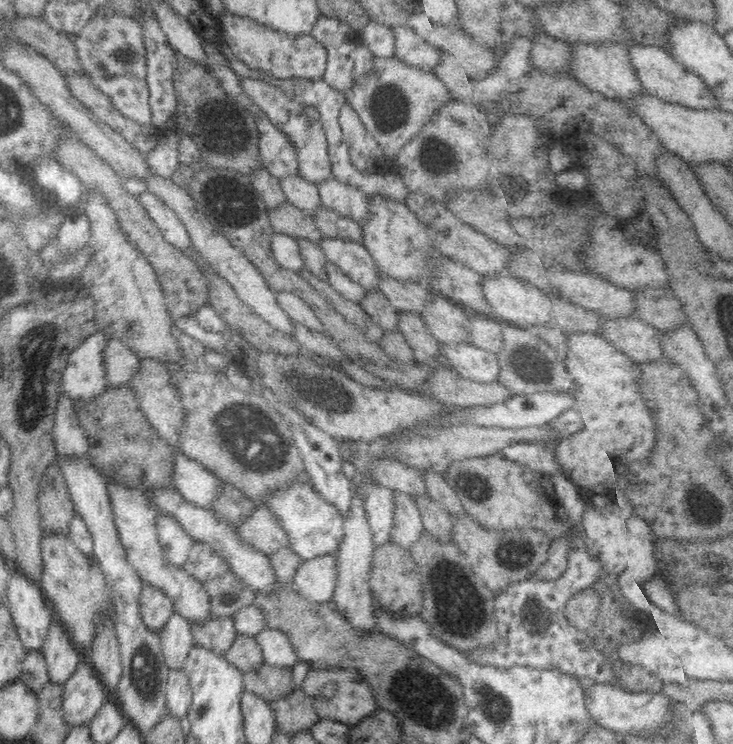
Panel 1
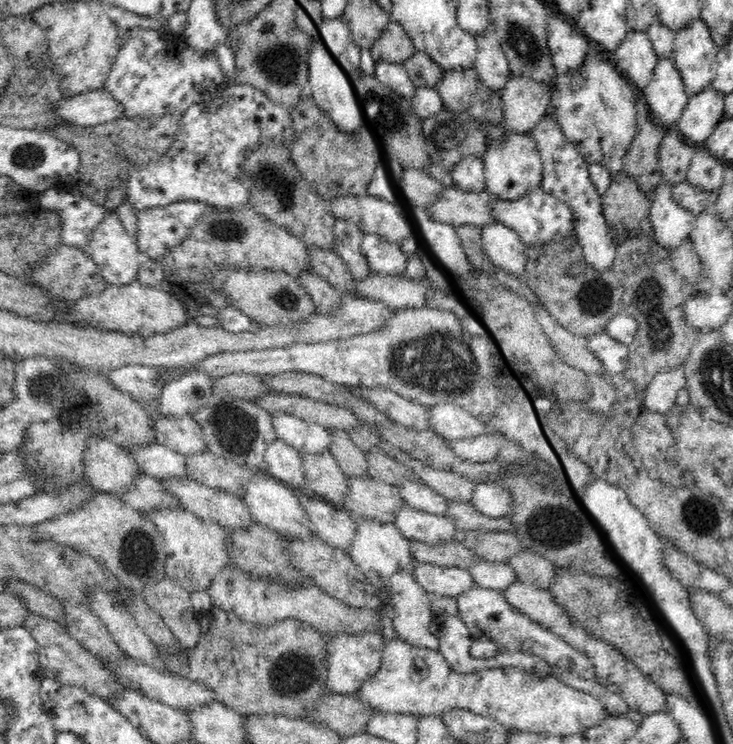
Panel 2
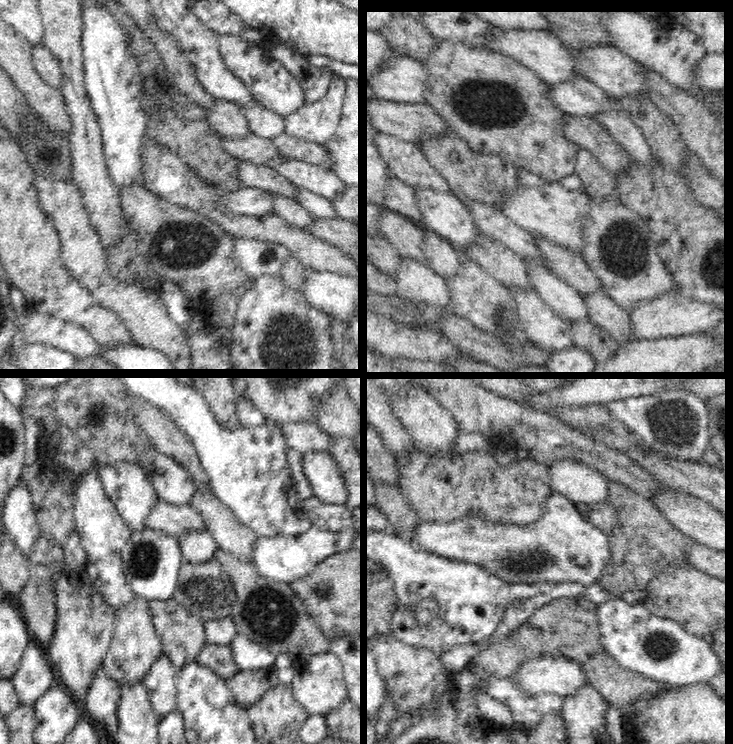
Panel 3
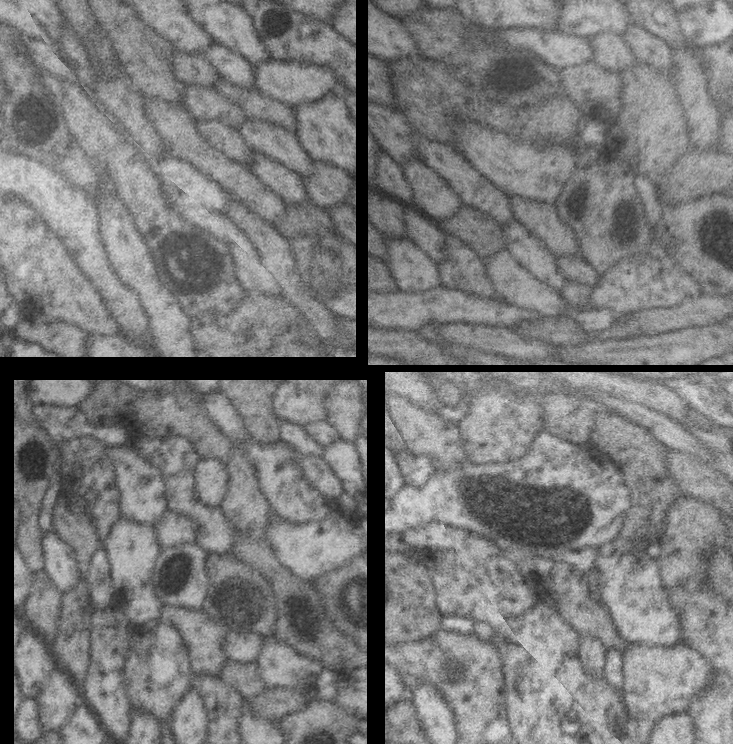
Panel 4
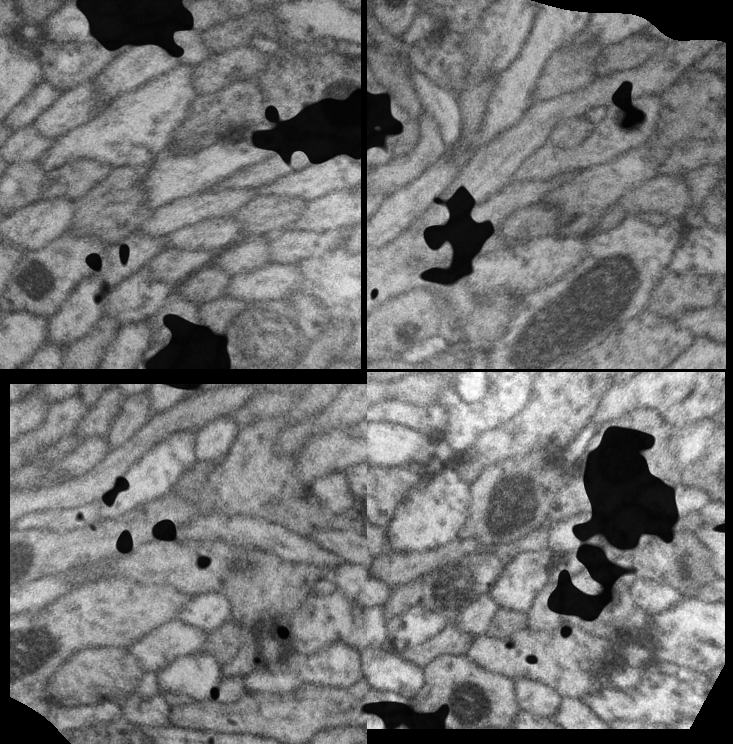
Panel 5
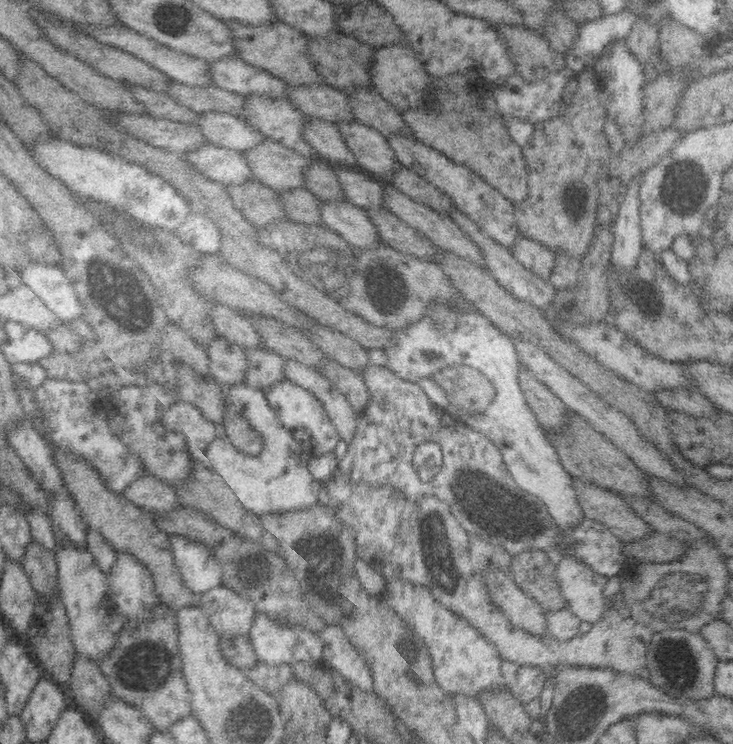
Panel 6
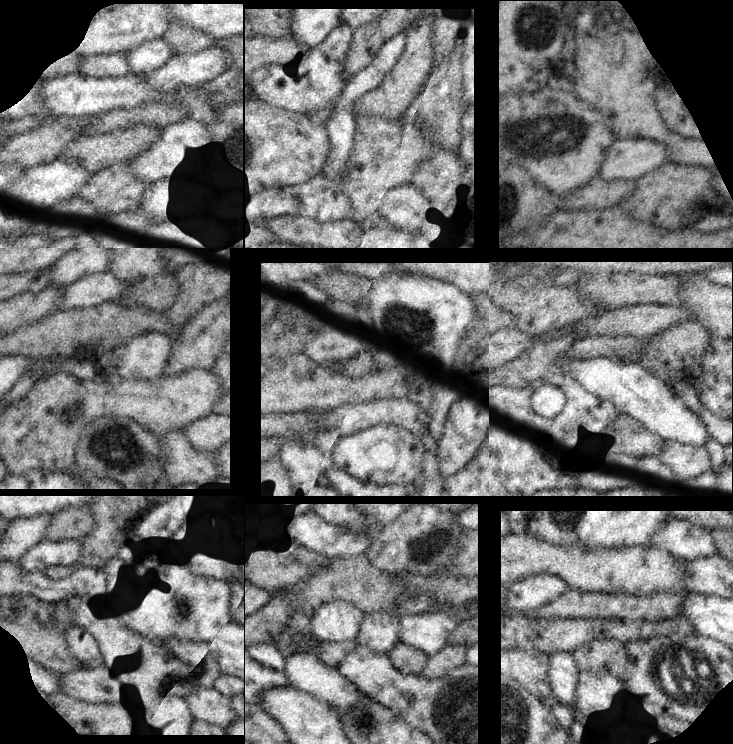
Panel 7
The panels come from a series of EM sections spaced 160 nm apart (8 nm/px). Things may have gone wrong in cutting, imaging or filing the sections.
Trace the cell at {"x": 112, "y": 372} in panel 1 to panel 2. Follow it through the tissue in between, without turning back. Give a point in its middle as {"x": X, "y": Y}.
{"x": 612, "y": 354}

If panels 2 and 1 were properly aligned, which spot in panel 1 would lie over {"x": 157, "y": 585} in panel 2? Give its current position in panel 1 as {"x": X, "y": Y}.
{"x": 624, "y": 196}

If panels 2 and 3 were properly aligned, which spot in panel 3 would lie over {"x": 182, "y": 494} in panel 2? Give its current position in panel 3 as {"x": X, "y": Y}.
{"x": 566, "y": 286}

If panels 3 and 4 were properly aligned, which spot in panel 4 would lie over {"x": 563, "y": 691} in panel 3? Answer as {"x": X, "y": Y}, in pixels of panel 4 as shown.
{"x": 577, "y": 665}

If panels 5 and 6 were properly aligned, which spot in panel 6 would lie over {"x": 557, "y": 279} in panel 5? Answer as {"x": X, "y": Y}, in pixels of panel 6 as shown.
{"x": 521, "y": 479}

